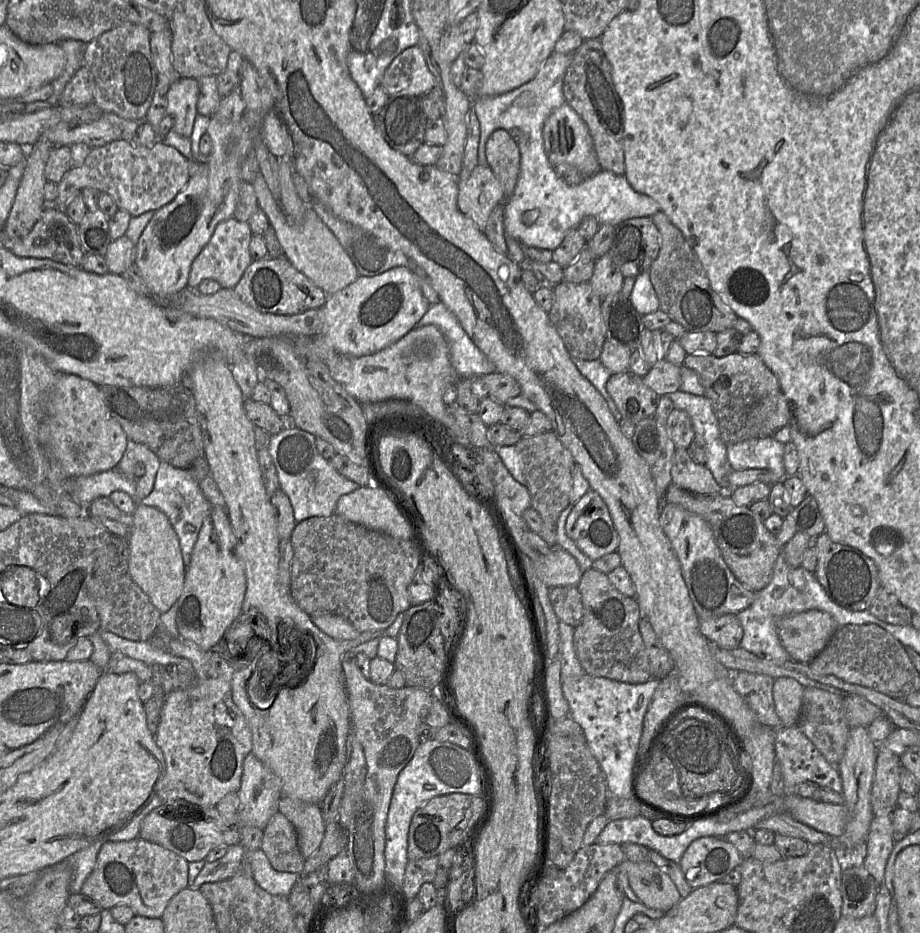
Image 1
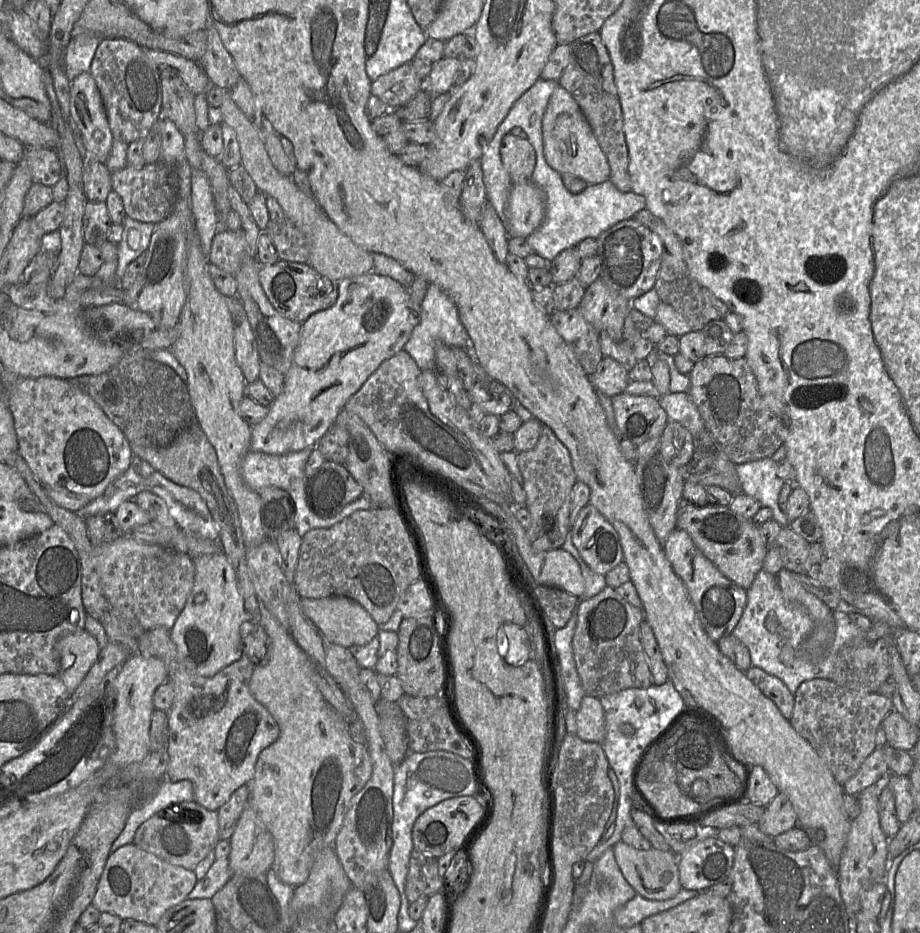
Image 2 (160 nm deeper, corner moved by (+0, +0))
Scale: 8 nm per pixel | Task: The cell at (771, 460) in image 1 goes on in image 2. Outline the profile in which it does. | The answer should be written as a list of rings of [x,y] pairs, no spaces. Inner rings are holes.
[[[764,458],[736,465],[742,485],[742,492],[756,499],[762,507],[773,511],[773,519],[782,528],[789,525],[787,515],[778,505],[778,498],[784,480],[777,475],[777,463],[772,458]]]

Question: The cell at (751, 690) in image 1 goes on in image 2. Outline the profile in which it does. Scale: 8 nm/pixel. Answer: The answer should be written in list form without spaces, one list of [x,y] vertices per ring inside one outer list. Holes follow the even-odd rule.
[[[751,666],[745,671],[745,674],[767,698],[776,704],[782,715],[790,720],[794,708],[794,695],[785,683],[778,677],[755,666]]]

